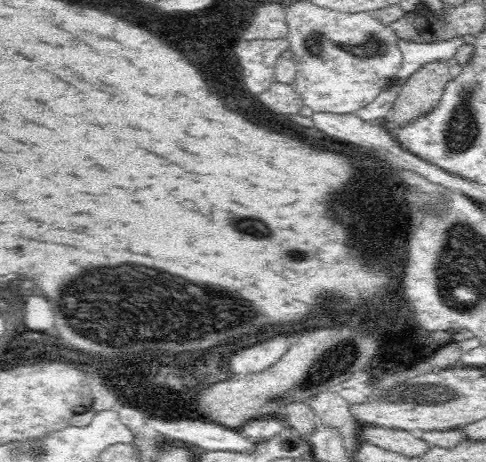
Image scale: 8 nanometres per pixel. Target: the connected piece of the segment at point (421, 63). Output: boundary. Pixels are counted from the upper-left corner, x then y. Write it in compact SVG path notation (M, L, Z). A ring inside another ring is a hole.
M463 39L450 40L440 44L406 44L398 43L404 61L401 64L400 72L397 73L397 84L404 85L413 74L422 71L429 65L446 65L456 52L462 48Z

